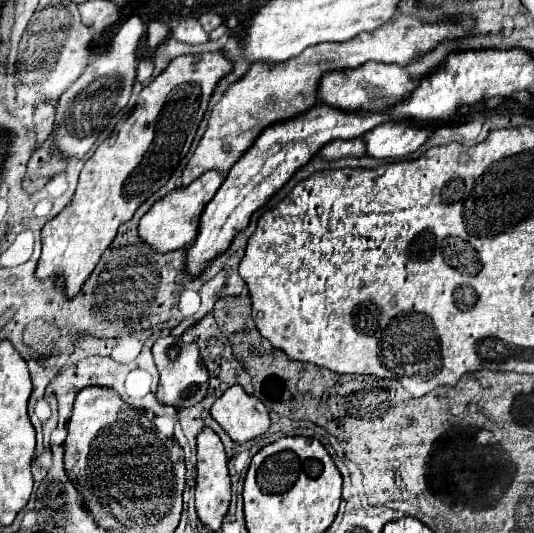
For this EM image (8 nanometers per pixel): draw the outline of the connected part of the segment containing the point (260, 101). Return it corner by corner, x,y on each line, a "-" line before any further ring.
463,16
463,24
465,28
453,26
449,22
423,24
419,18
395,18
389,24
377,28
375,32
355,36
345,44
317,44
313,48
305,48
301,56
285,60
285,64
277,64
277,68
265,68
265,64
253,64
253,68
249,68
243,78
227,86
221,100
213,108
207,132
203,134
201,142
197,144
191,160
187,162
181,174
181,186
187,186
189,182
197,180
209,170
217,174
227,174
229,168
235,164
235,160
239,160
239,156
255,142
255,138
267,126
309,110
317,102
315,88
317,80
321,78
321,72
337,68
355,68
369,60
405,66
409,60
419,58
421,54
435,48
439,42
467,34
467,26
471,24
471,20

